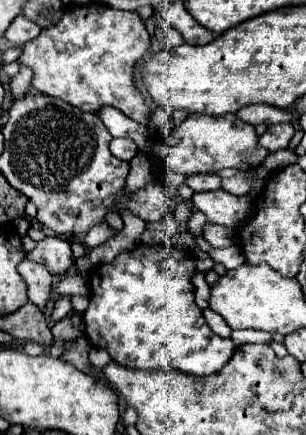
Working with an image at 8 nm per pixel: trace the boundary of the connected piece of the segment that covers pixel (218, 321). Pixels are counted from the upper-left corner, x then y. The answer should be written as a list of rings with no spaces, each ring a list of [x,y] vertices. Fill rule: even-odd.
[[[206,308],[204,310],[204,318],[206,318],[206,322],[208,322],[208,326],[218,334],[218,336],[230,336],[232,334],[232,328],[226,324],[226,320],[220,316],[220,314],[216,314],[214,310],[210,310],[210,308]]]

